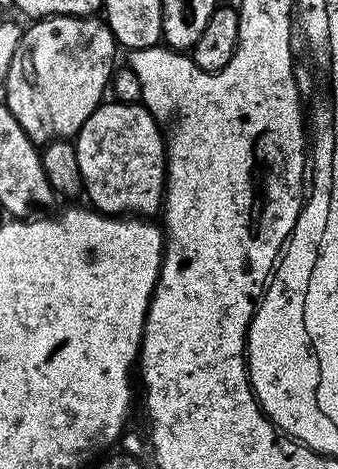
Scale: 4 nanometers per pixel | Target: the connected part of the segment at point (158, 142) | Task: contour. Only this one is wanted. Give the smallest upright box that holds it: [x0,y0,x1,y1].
[74,101,168,216]

